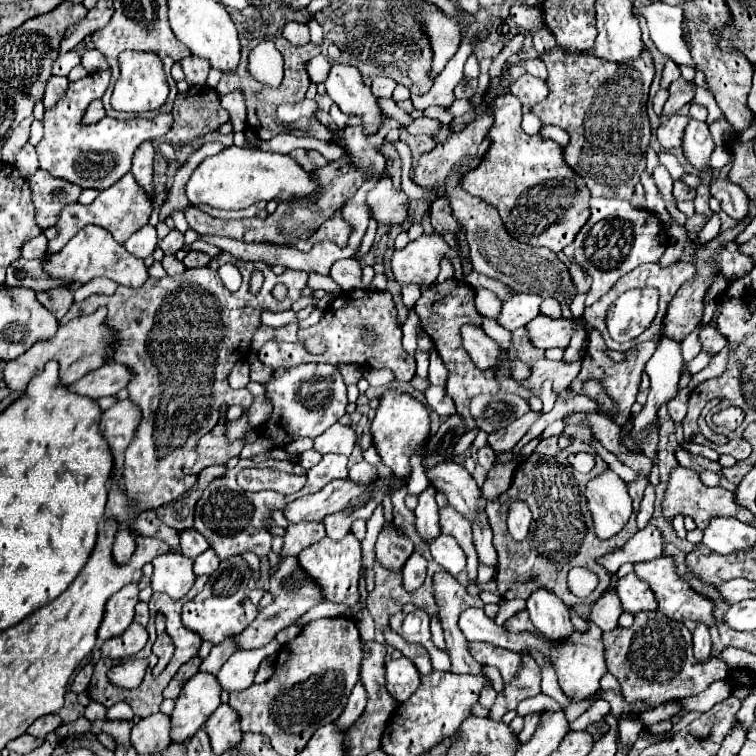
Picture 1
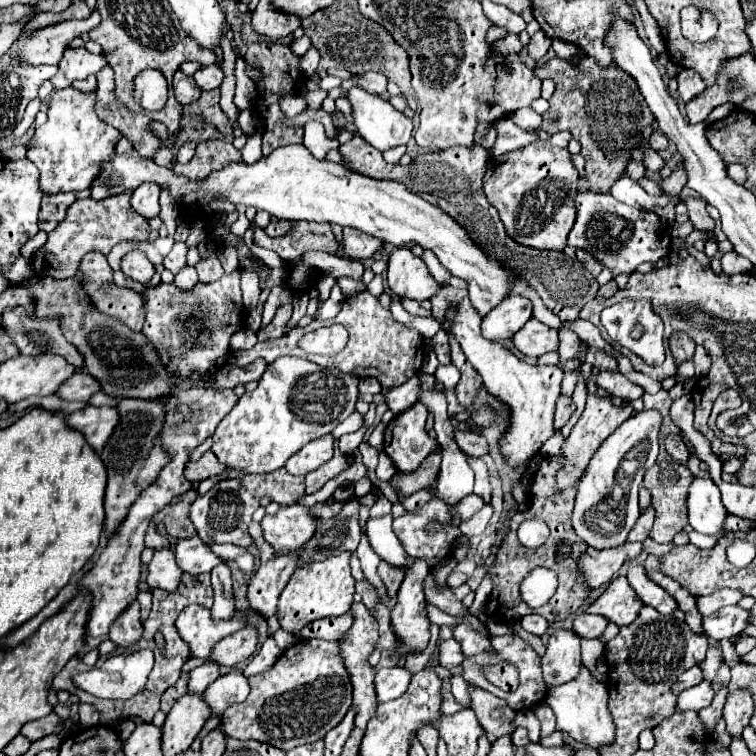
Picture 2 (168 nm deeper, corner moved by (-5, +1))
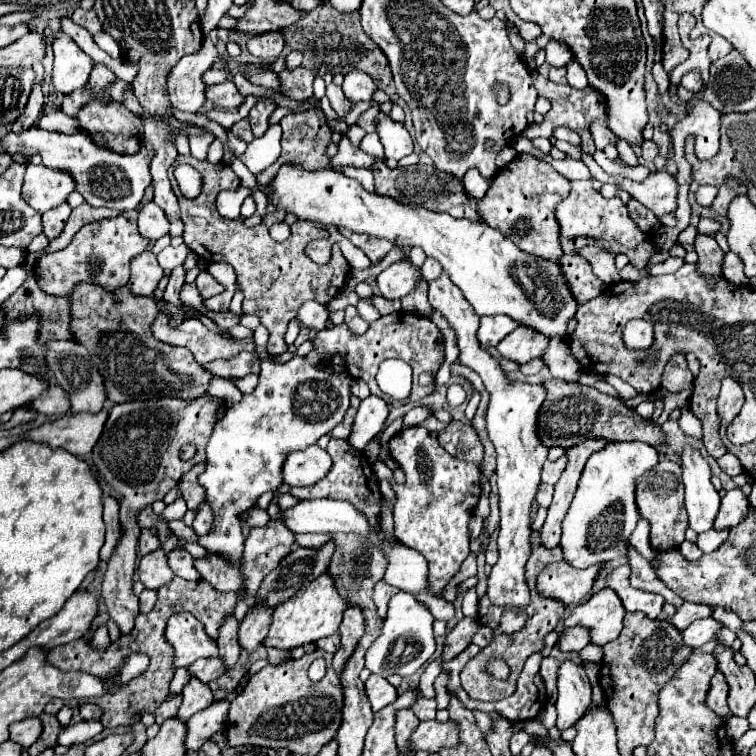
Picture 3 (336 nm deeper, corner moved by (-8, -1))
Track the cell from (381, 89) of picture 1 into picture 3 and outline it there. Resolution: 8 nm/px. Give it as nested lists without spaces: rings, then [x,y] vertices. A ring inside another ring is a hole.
[[[352,70],[348,76],[344,76],[342,82],[342,92],[346,96],[346,100],[350,102],[368,102],[372,98],[376,90],[376,84],[372,82],[372,78],[368,78],[368,74],[360,72],[360,70]]]

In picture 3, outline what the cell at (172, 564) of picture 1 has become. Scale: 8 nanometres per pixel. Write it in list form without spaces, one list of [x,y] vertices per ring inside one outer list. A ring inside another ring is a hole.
[[[158,548],[146,556],[140,558],[140,564],[138,564],[138,578],[140,582],[146,586],[146,588],[154,588],[158,590],[164,582],[170,582],[174,576],[172,576],[172,570],[166,562],[166,554]]]

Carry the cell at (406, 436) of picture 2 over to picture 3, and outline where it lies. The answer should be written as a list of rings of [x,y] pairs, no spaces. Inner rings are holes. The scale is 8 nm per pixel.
[[[412,426],[396,434],[390,440],[390,456],[406,474],[404,484],[392,486],[396,494],[394,534],[398,542],[418,550],[428,560],[428,588],[438,596],[470,554],[468,522],[482,494],[480,468],[474,462],[450,456],[424,426]]]

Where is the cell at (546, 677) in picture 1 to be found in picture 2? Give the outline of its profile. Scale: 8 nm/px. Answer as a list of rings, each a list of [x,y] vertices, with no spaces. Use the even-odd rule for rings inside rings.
[[[557,628],[549,634],[547,652],[541,658],[543,680],[547,688],[555,688],[563,682],[573,680],[581,666],[579,636],[573,630]]]

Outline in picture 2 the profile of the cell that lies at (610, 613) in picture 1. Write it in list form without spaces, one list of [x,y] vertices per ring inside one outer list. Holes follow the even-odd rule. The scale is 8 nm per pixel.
[[[583,612],[583,614],[579,614],[579,616],[575,618],[573,630],[575,630],[581,638],[599,638],[599,636],[605,632],[607,624],[609,624],[609,622],[607,622],[605,616],[601,616],[601,614],[587,614],[587,612]]]

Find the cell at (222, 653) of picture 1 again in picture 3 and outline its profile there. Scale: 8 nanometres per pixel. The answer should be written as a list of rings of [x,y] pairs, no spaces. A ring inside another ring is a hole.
[[[194,680],[184,686],[182,698],[184,698],[184,702],[182,702],[182,706],[180,706],[178,714],[176,714],[176,718],[180,722],[186,722],[192,714],[208,708],[214,702],[210,688],[204,686],[204,684],[200,684],[200,682],[194,682]]]

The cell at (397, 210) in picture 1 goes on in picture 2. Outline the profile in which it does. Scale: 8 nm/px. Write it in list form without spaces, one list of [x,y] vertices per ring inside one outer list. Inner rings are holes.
[[[281,146],[269,156],[247,164],[231,162],[221,170],[211,172],[203,180],[189,180],[177,176],[169,168],[157,166],[153,160],[139,156],[139,152],[119,154],[109,164],[105,164],[101,176],[93,182],[91,198],[103,200],[127,190],[135,190],[141,182],[155,182],[159,186],[167,184],[171,198],[177,204],[209,204],[217,198],[225,198],[235,206],[253,206],[265,210],[275,218],[283,220],[309,220],[309,222],[337,222],[341,226],[359,228],[379,240],[391,242],[395,246],[421,244],[435,252],[439,262],[453,274],[469,284],[469,300],[475,310],[485,316],[493,306],[497,306],[509,292],[509,282],[515,278],[513,272],[495,264],[467,238],[467,232],[455,224],[455,220],[441,212],[437,206],[417,198],[403,184],[393,180],[375,180],[357,172],[351,172],[343,164],[333,164],[329,160],[317,160],[305,146]]]

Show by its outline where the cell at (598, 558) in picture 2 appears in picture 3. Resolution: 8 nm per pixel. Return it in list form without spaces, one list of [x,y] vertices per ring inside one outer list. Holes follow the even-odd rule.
[[[554,562],[546,566],[536,578],[536,590],[542,598],[552,598],[568,604],[578,604],[592,588],[600,566],[590,566],[584,570],[572,570],[566,562]]]

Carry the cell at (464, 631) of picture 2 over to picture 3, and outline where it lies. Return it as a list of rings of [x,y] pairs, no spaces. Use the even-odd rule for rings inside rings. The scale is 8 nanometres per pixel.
[[[462,618],[446,636],[446,644],[442,650],[442,660],[450,660],[452,656],[458,656],[470,642],[472,642],[472,634],[480,628],[480,620],[478,618]]]

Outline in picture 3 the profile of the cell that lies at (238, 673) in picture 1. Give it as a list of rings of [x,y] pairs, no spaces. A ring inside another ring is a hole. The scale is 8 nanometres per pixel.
[[[214,702],[206,710],[194,714],[186,722],[186,750],[198,752],[200,746],[212,738],[212,734],[224,730],[226,718],[228,718],[228,702]]]

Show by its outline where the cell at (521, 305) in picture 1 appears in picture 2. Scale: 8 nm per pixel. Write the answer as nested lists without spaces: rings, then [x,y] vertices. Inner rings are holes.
[[[507,296],[485,318],[481,332],[489,340],[511,338],[533,316],[533,304],[523,296]]]

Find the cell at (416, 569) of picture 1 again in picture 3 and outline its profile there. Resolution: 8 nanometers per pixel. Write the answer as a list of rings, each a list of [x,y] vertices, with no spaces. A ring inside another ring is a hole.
[[[398,592],[388,602],[388,616],[382,624],[380,636],[374,640],[374,644],[368,648],[368,652],[364,656],[364,660],[366,660],[364,666],[372,674],[380,674],[380,676],[390,676],[390,674],[412,676],[416,670],[420,670],[432,658],[432,654],[436,650],[432,622],[434,622],[434,616],[428,612],[428,608],[424,604],[420,604],[408,592]]]

